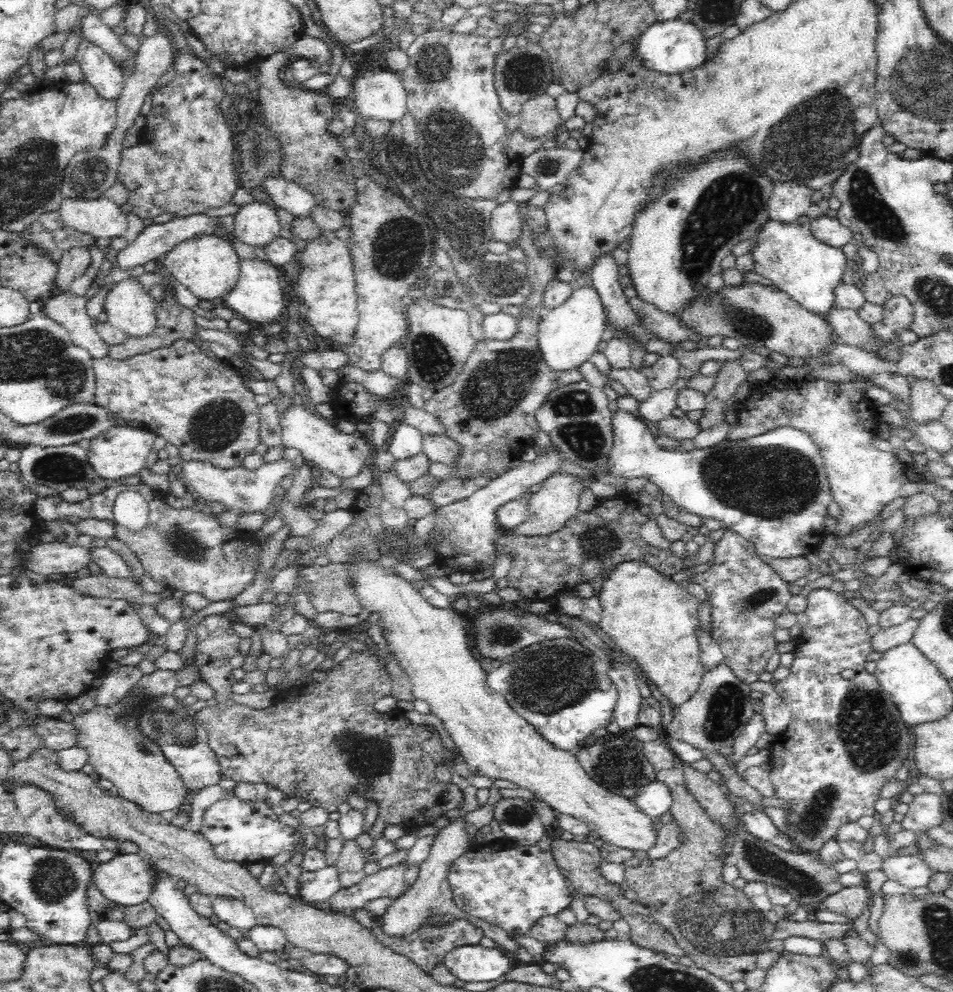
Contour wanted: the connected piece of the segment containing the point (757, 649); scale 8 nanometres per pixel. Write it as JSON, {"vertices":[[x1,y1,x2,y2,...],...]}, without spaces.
{"vertices":[[723,529,720,540,715,542,713,556,713,564,705,572,695,573,693,581,703,586,707,592,707,600,712,606,711,636,721,647,723,662,741,682,753,686,759,680,759,676,765,672,768,660,777,652,779,643,773,636,777,630,775,621,786,611,786,604,790,602,792,593,788,589,789,582,786,582,766,561,762,560,751,542,732,529]]}

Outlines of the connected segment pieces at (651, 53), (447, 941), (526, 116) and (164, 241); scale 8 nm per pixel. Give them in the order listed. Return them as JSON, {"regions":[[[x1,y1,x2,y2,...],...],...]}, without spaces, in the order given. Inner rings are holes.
{"regions":[[[681,19,666,22,657,20,648,26,644,34,636,38,633,53,639,56,644,68,651,68,664,74,682,73,698,68,707,60,705,40,701,28,691,22,684,22]],[[452,919,441,925,424,925,424,928,418,927,417,929,418,934,410,933,406,937,396,937,396,935,386,935,386,933,382,932,382,927,378,924,378,926,374,925,371,928,371,933,384,946,416,962,425,973,430,973,432,968,442,963,444,957,451,950,461,946,478,944,484,936,482,929,466,919]],[[547,92,527,100,520,112,519,131,529,139,537,139,556,130,562,119,558,115,556,99]],[[204,213,194,214,188,217,176,217,170,220,170,222,166,222,166,224,153,223,145,227,135,240,119,251,117,254,117,266,130,274,130,270,136,266,142,266,146,264,146,262,150,262,150,260,165,255,167,252,170,252,174,246,180,244,181,241,186,240,188,237,196,236,196,234,200,233,216,235,216,230,220,230,220,228,222,228,222,224,219,218,210,218,210,216]]]}

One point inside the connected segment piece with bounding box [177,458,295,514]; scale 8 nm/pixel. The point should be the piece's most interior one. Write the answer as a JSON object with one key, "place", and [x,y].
{"place":[245,490]}

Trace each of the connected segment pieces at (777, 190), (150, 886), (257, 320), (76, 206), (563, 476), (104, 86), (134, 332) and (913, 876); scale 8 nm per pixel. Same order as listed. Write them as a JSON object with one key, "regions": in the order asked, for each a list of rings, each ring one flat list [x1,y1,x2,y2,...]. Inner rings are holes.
{"regions":[[[796,182,776,184,769,199,770,219,781,224,795,222,813,204,813,192]],[[140,853,116,854,110,861,95,864,93,867,93,884,105,898,112,903,128,907,148,901,159,880,159,872,151,867,152,863]],[[240,260,240,277,237,284,221,300,230,307,238,317,253,326,263,327,268,323,280,321,284,312,284,285,281,282,280,268,264,260]],[[105,196,98,200,63,198,57,210,66,227,97,238,123,237,128,221,121,206]],[[556,472,550,475,535,492,527,504,528,520,511,529,508,533,522,536,548,536,560,530,576,513,579,512,579,496,584,482,570,473]],[[82,35,75,60,79,62,85,80,94,86,100,98,119,98,125,75,107,52]],[[135,277,122,280,113,287,106,295,102,318,108,320,113,327,125,332,128,337,140,338,142,336,150,336,157,324,156,301,150,297]],[[896,852,883,860,881,869,890,880,895,880,910,890,927,886,934,874,923,858,916,854,900,856]]]}

